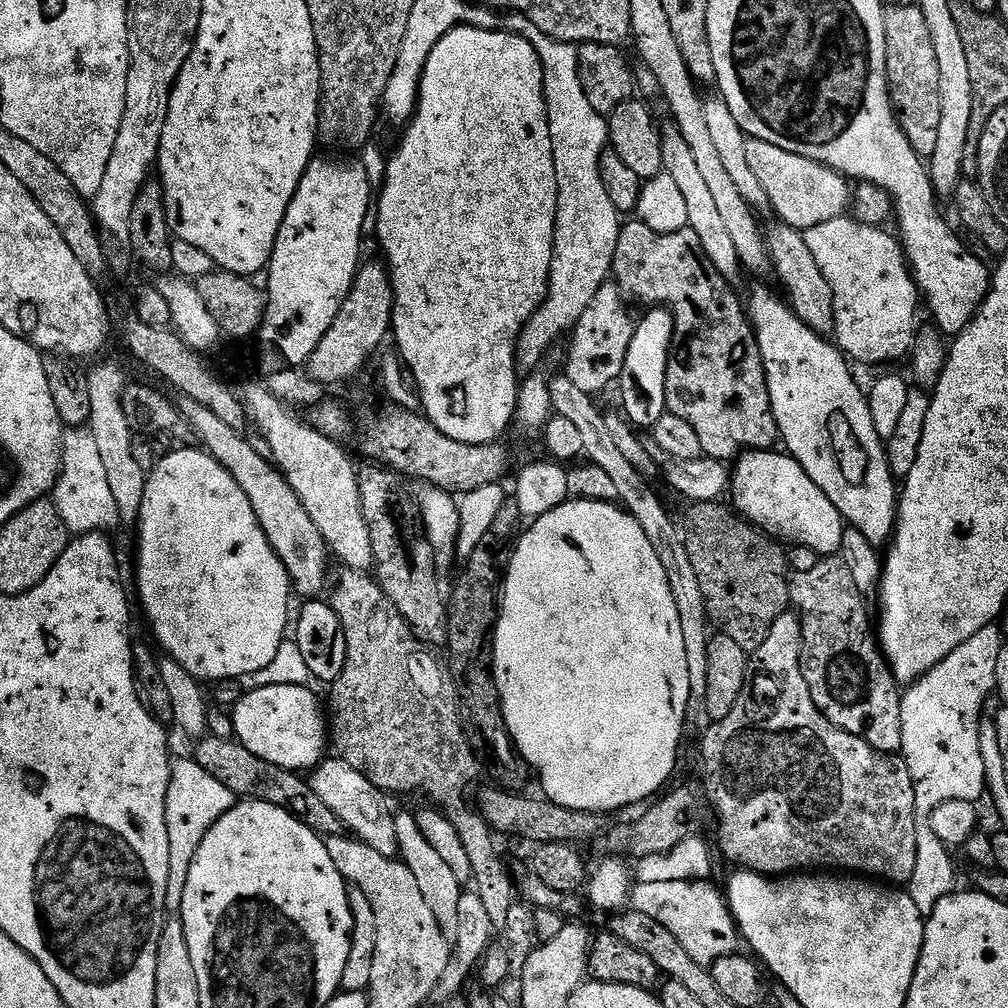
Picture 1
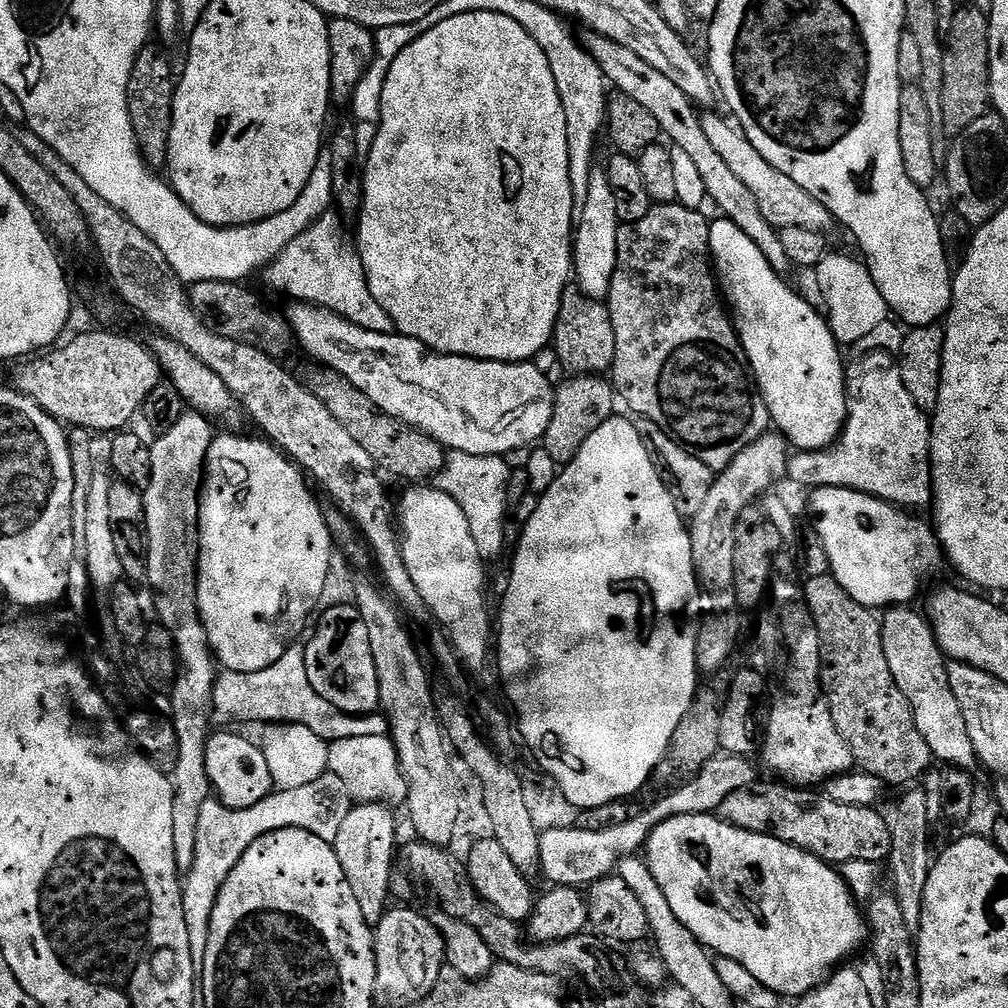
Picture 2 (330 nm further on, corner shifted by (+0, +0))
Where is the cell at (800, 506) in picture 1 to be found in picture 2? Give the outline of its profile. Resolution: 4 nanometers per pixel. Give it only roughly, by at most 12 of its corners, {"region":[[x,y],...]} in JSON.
{"region":[[813,488],[830,574],[864,608],[911,605],[933,525],[852,488]]}

